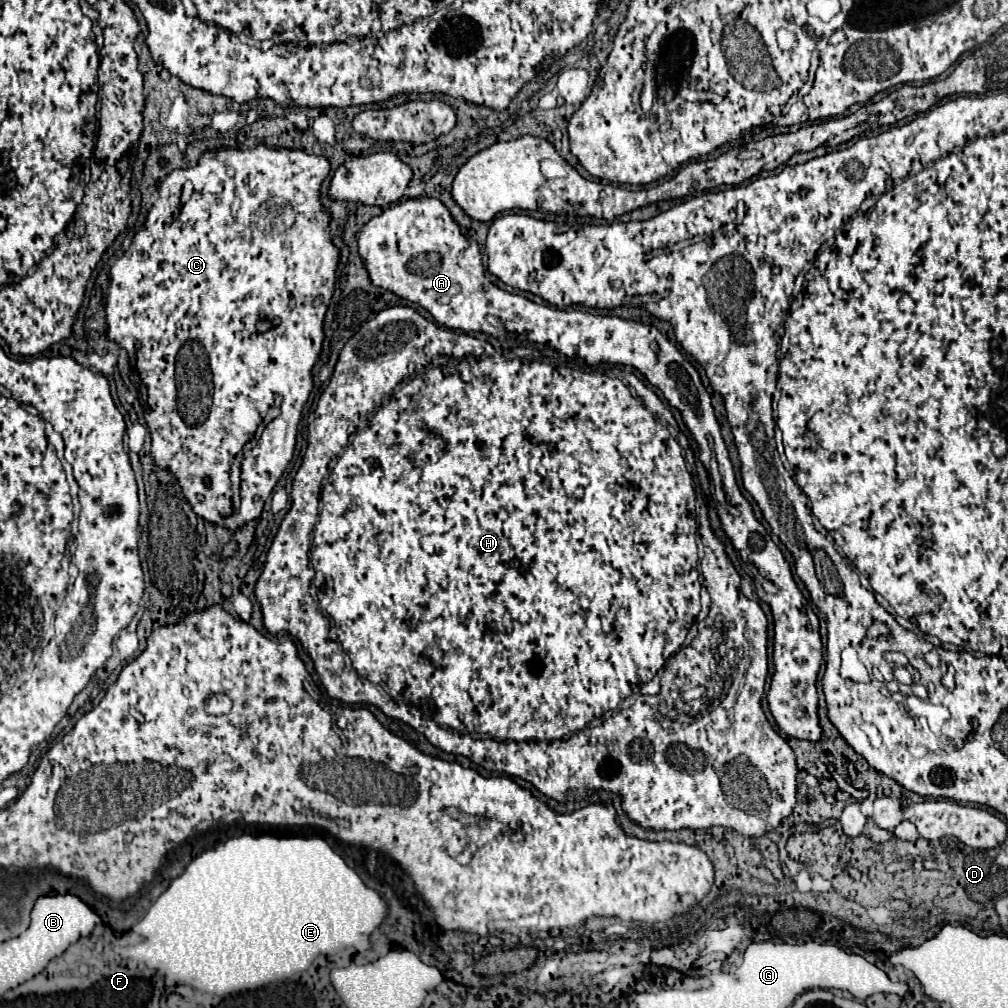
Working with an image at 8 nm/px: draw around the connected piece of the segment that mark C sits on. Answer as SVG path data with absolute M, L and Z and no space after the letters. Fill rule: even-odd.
M260 143L252 149L222 147L216 151L206 151L200 157L196 167L176 169L170 175L156 181L156 191L154 191L152 205L150 205L150 211L146 215L142 231L138 231L134 235L130 249L110 269L110 287L108 287L108 295L106 295L106 303L104 303L106 337L116 343L120 339L120 347L126 349L128 355L132 355L132 351L136 351L134 369L136 369L136 375L142 379L142 383L146 385L148 390L147 406L149 411L144 414L144 420L148 429L150 429L150 435L152 435L152 459L158 467L168 469L176 477L184 497L188 499L188 503L192 505L192 511L198 517L204 517L204 521L208 521L208 523L226 527L230 533L236 533L240 527L244 527L246 523L256 521L260 517L266 499L270 497L276 481L282 477L286 465L292 459L300 413L302 413L302 407L308 401L310 391L314 387L312 369L318 363L320 353L322 353L324 317L326 317L326 311L328 311L328 301L332 299L332 293L334 293L334 287L336 287L336 269L338 269L338 261L340 261L340 249L328 237L328 225L330 225L328 219L332 221L332 215L324 211L322 201L320 201L320 189L322 189L322 183L328 177L328 173L330 173L330 161L326 157L310 155L302 149L268 147L268 145ZM186 181L192 181L194 192L190 201L184 203L182 209L180 209L180 201L168 201L168 199L178 199L178 195L182 193L182 185ZM260 317L266 317L270 321L270 329L266 329L266 331L258 329ZM194 339L198 339L198 343L202 347L200 351L196 351L192 347ZM270 407L280 407L282 413L280 413L278 419L274 419L266 427L258 445L248 451L246 471L240 471L240 505L234 507L232 481L230 481L232 461L242 453L244 445L254 437L256 427L264 421Z

